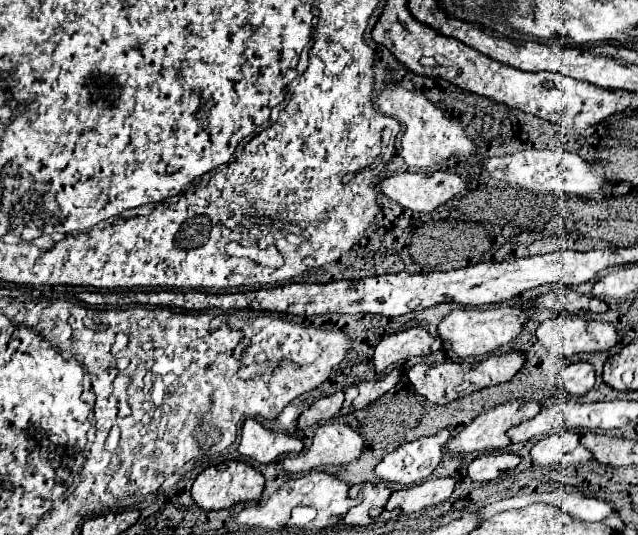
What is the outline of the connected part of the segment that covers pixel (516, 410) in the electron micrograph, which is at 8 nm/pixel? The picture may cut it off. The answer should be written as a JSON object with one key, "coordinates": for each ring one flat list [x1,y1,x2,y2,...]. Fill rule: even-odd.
{"coordinates":[[511,400,511,402,505,402,501,406,495,406,487,412,483,412,481,416,477,416,471,424,467,424,457,436,453,436,449,442,447,442,447,450,453,454,453,456,465,456,465,454,479,454,479,452,491,452,491,450,503,450,505,446,509,446,509,436,507,436,507,430,511,426,517,426,521,424,523,420,527,418,533,418,535,414,539,412,539,404,533,402,533,400]]}

